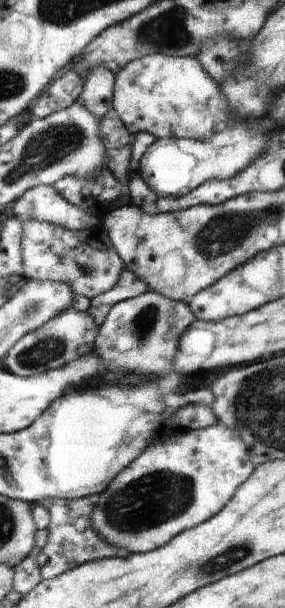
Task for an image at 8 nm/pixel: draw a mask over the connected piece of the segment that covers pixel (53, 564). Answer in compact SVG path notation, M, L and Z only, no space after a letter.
M81 497L80 499L41 499L39 504L43 505L51 515L47 529L49 536L47 544L43 550L36 556L41 576L43 579L49 579L67 572L74 566L99 559L109 557L126 557L129 553L126 550L118 549L98 535L91 524L91 515L94 509L95 501L90 497Z

